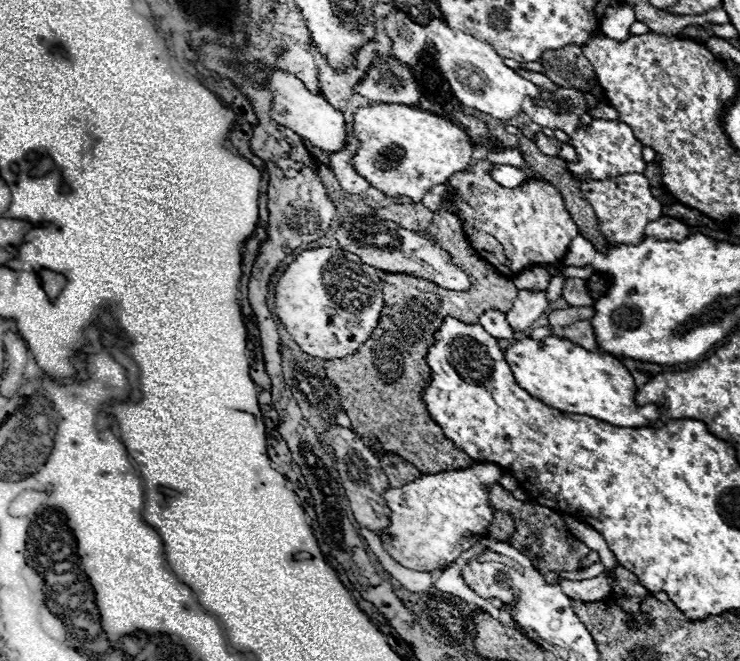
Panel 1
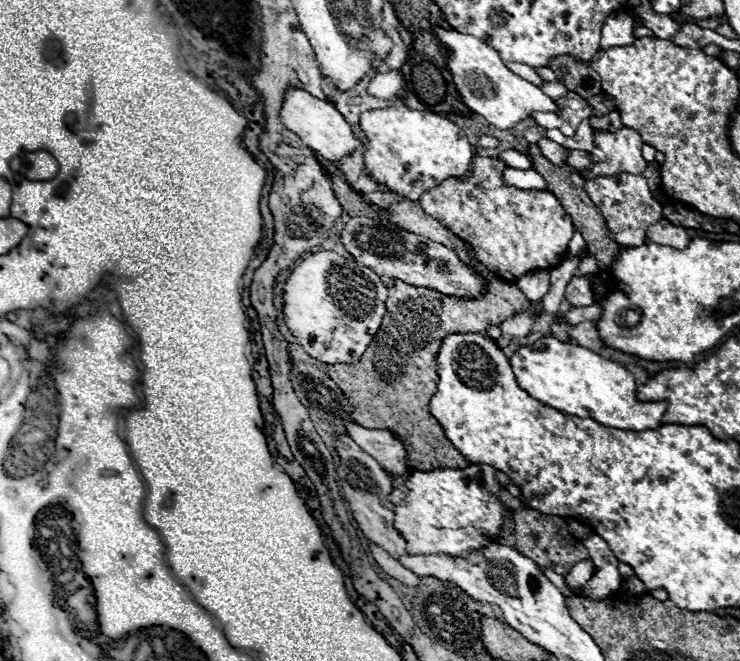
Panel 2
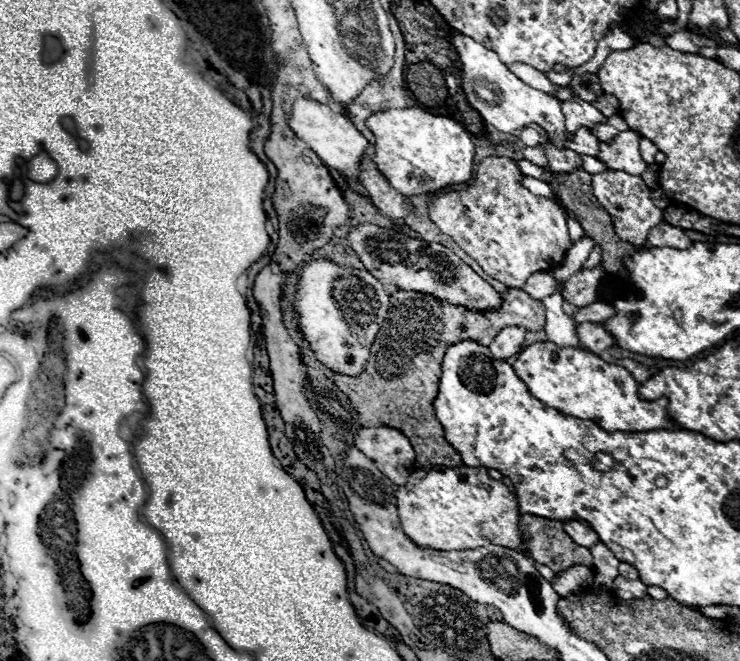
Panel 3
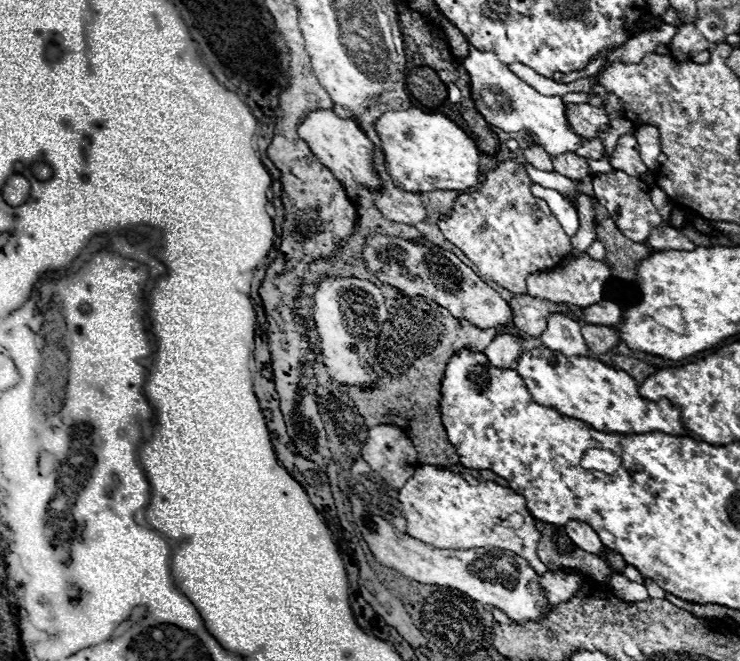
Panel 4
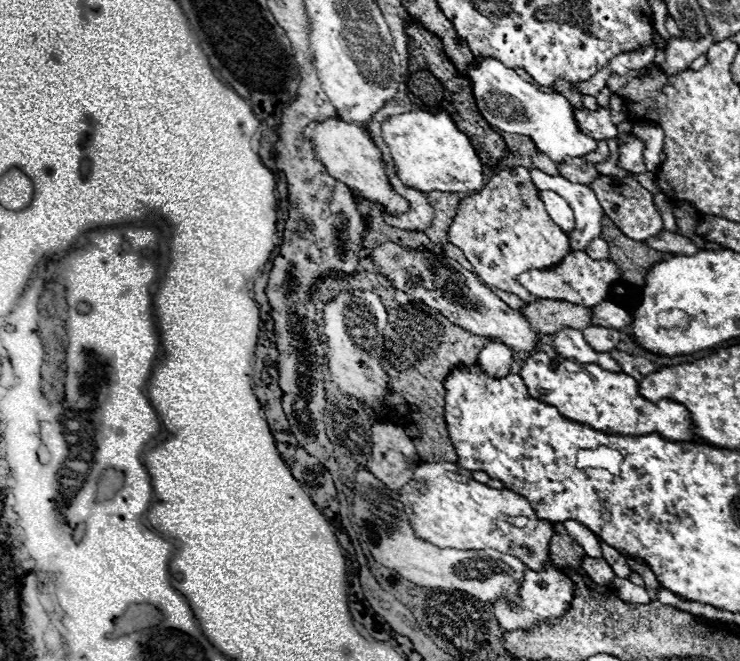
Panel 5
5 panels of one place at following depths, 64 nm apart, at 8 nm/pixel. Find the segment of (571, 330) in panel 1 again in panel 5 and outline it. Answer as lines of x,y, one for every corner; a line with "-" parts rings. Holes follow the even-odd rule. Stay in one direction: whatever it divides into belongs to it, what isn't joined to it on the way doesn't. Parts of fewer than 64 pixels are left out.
590,326
584,328
584,338
590,344
590,348
594,348
596,352
610,352
612,348
618,346
622,334
620,330
614,328
602,328
602,326

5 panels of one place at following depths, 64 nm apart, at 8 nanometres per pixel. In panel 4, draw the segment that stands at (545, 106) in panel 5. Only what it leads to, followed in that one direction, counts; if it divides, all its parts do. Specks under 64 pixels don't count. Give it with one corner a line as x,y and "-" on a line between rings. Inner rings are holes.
472,44
468,46
468,56
462,58
462,64
470,76
470,98
478,112
486,118
490,126
496,126
504,132
532,132
536,144
544,146
550,156
564,152
574,152
580,144
580,136
572,132
566,124
566,104
560,96
544,96
532,86
522,82
508,66
504,66
498,56
492,52
480,52

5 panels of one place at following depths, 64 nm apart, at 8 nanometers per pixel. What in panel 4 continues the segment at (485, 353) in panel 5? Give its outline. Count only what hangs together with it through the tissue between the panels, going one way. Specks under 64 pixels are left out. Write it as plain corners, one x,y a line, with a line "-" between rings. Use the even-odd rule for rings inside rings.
510,332
498,334
484,352
490,358
492,366
512,368
510,364
518,360
518,356
522,354
522,338
520,334
510,334

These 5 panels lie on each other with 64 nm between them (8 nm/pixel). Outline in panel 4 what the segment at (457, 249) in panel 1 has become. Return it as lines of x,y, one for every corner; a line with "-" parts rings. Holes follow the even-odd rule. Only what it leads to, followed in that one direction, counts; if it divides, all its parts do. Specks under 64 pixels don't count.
402,296
394,300
394,312
390,318
382,324
380,336
378,336
378,348
376,348
376,382
372,388
362,390
360,386
340,386
342,392
346,392
360,416
364,418
364,424
380,426
390,424
398,426
410,436
418,456
418,464
432,464
432,466
454,466
460,462
460,456
456,454
454,446
450,444
446,430
440,420
440,380
444,376
446,364
454,352
460,348
472,348
472,350
484,350
494,336
498,336
504,328
474,328
470,320
454,320
446,308
438,304
428,304
422,296
-
516,296
510,300
512,322
520,332
528,332
532,336
540,336
546,330
550,312
558,308
562,312
562,304
554,304
548,300
540,300
534,296
-
392,350
400,356
408,358
408,362
392,362

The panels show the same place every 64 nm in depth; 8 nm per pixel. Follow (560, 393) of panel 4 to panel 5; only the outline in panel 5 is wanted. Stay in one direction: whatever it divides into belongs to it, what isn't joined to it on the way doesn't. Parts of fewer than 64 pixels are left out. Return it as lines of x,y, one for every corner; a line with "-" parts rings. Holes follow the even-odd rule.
532,352
520,370
520,376
530,396
550,406
556,406
562,416
586,424
590,428
602,430
606,434
642,436
658,432
660,436
666,436
674,442
694,440
692,424
682,404
672,400
660,400
658,404
648,402
640,396
638,382
624,372
610,372
600,368
598,364
582,362
576,362
576,372
570,372
566,370
566,362
566,358
552,352

